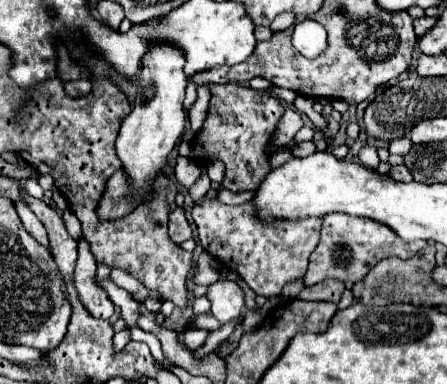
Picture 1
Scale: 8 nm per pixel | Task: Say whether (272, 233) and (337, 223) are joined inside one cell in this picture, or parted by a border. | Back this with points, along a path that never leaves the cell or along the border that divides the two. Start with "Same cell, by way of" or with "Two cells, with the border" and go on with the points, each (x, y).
Two cells, with the border (303, 279), (308, 270), (309, 258), (311, 257), (311, 254), (314, 252), (314, 249), (319, 245), (320, 231), (322, 228), (322, 219)

